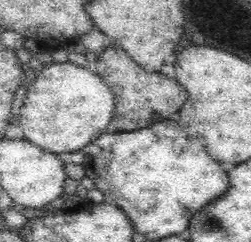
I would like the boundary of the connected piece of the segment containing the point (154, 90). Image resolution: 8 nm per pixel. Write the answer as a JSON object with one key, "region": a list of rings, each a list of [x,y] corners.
{"region":[[[109,45],[97,57],[98,65],[95,72],[112,89],[115,98],[114,113],[106,127],[109,133],[135,131],[155,121],[169,119],[169,115],[180,111],[187,99],[187,91],[183,89],[183,85],[179,85],[175,79],[169,79],[167,75],[161,75],[159,71],[144,70],[123,51],[124,49]]]}

